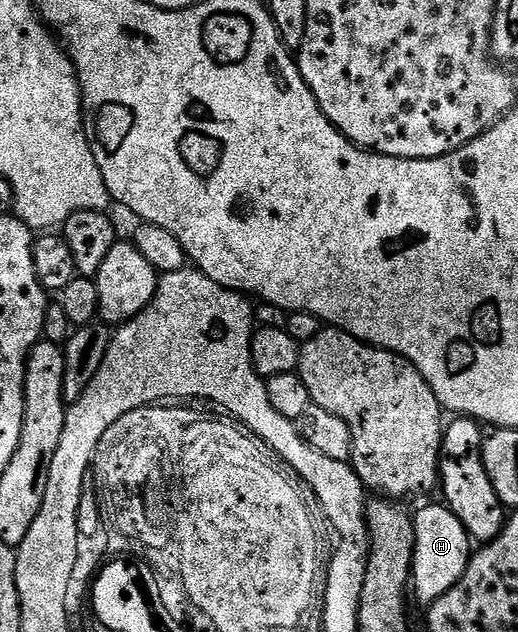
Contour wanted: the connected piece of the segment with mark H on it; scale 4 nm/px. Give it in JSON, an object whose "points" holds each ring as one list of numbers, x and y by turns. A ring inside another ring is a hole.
{"points":[[443,503,430,504,415,511,414,554,411,570,412,594,423,606,429,606,446,595,467,570,472,553,470,534,459,518]]}

